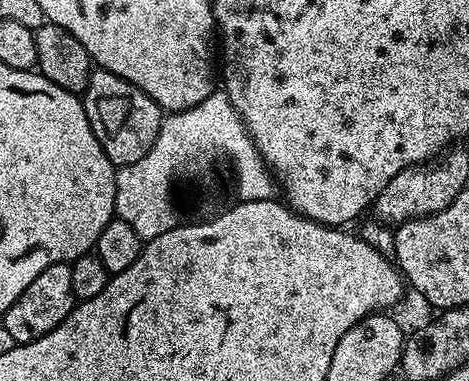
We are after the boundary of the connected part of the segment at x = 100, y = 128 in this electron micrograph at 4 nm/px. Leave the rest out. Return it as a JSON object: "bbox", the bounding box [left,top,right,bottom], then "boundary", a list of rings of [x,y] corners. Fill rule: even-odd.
{"bbox":[81,70,161,164],"boundary":[[[95,70],[91,73],[81,99],[89,126],[93,126],[93,134],[97,142],[101,142],[101,150],[105,150],[112,164],[132,164],[149,154],[161,123],[161,109],[157,102],[153,102],[153,98],[117,74]]]}

